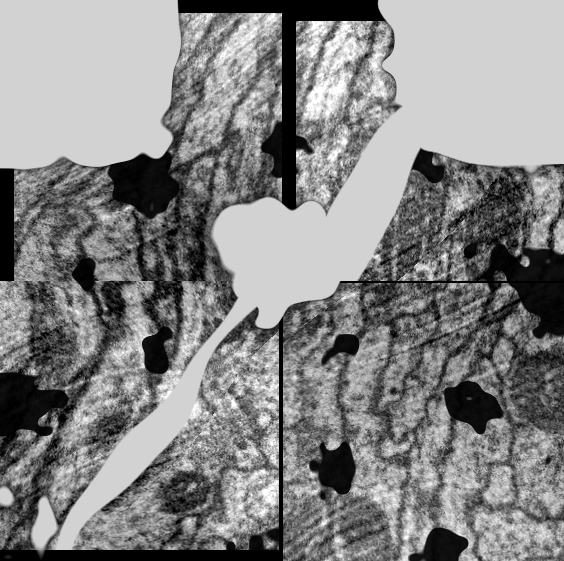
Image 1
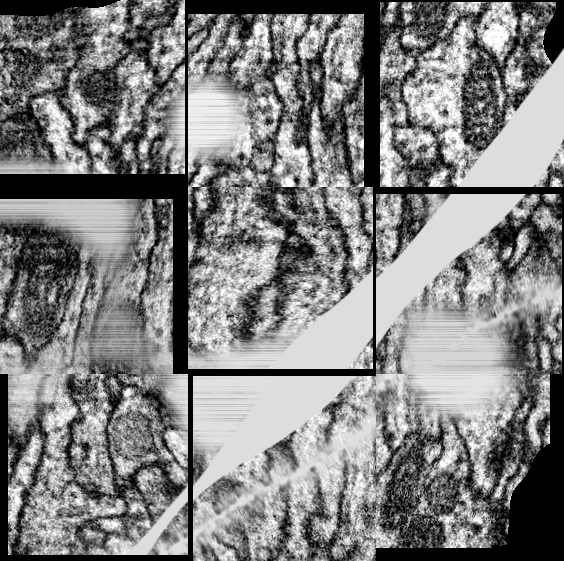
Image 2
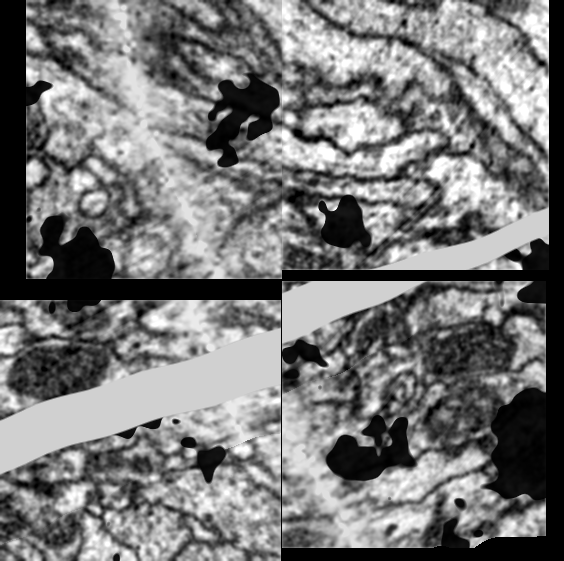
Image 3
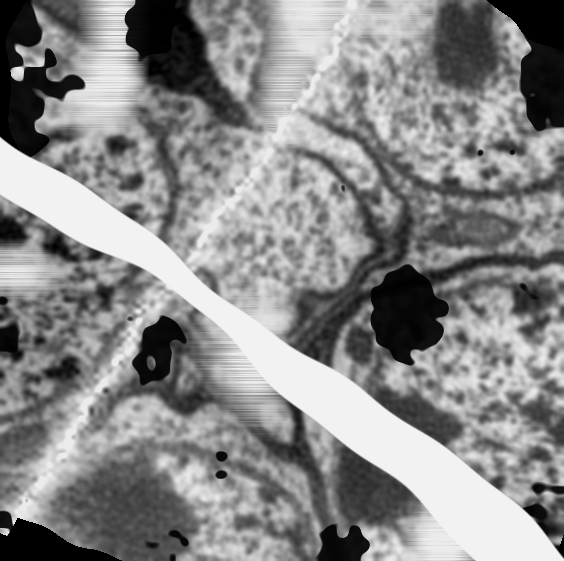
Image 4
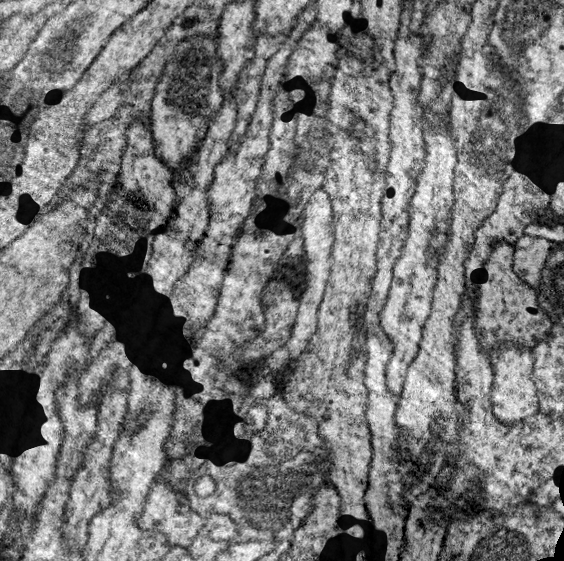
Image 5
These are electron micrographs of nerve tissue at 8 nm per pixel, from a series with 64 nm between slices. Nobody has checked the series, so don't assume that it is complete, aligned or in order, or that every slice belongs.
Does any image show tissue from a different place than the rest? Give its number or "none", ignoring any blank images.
4

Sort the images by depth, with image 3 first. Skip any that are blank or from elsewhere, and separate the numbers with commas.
3, 1, 5, 2

